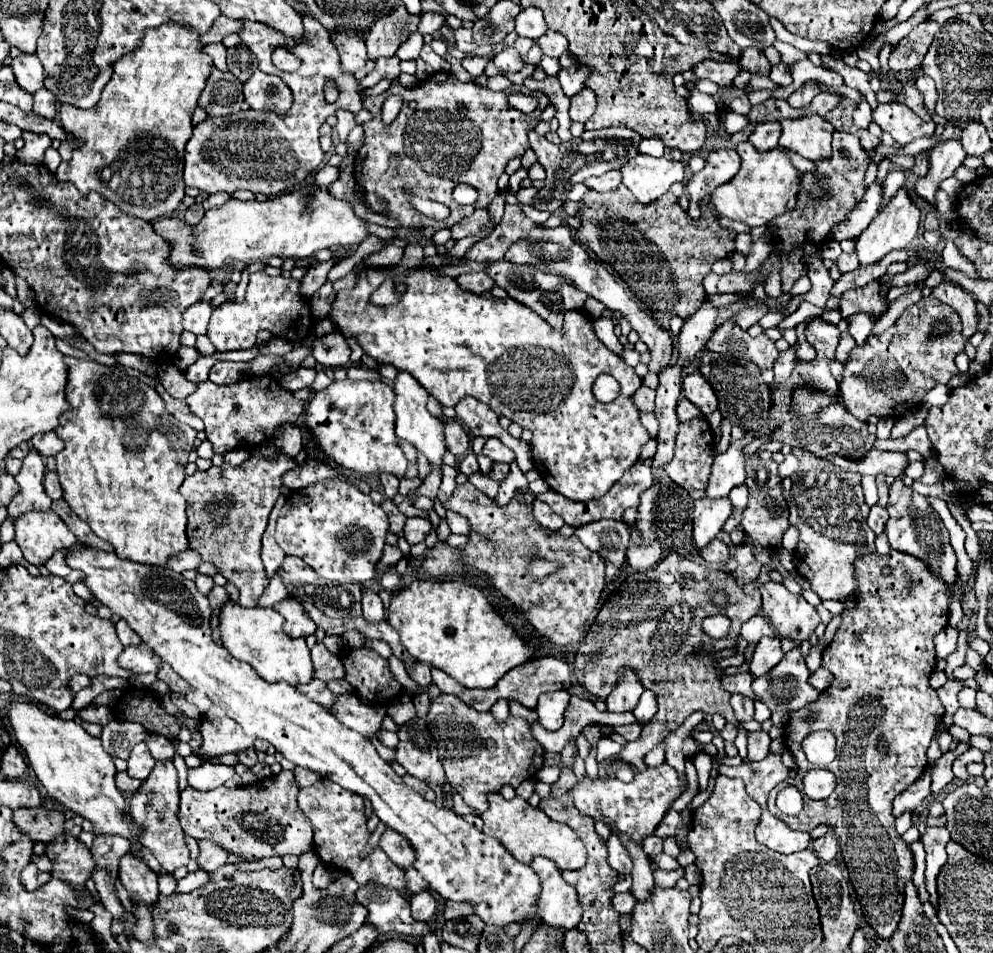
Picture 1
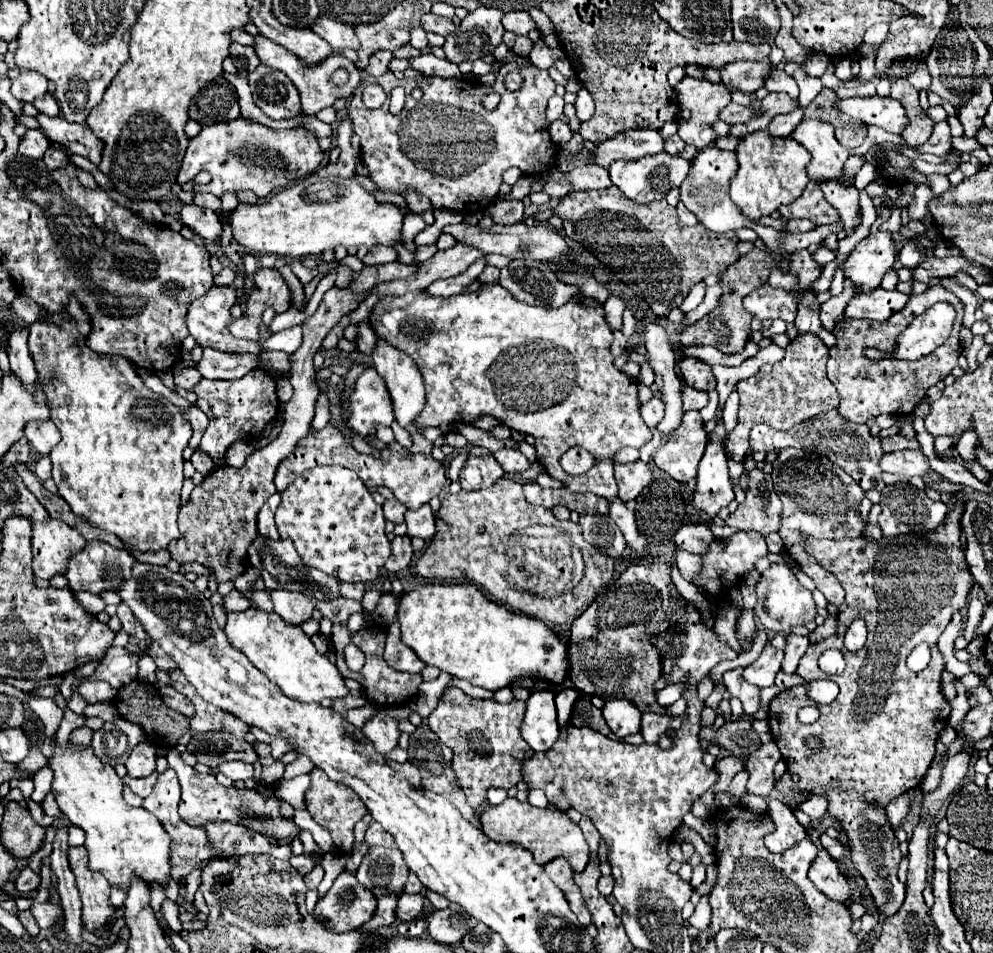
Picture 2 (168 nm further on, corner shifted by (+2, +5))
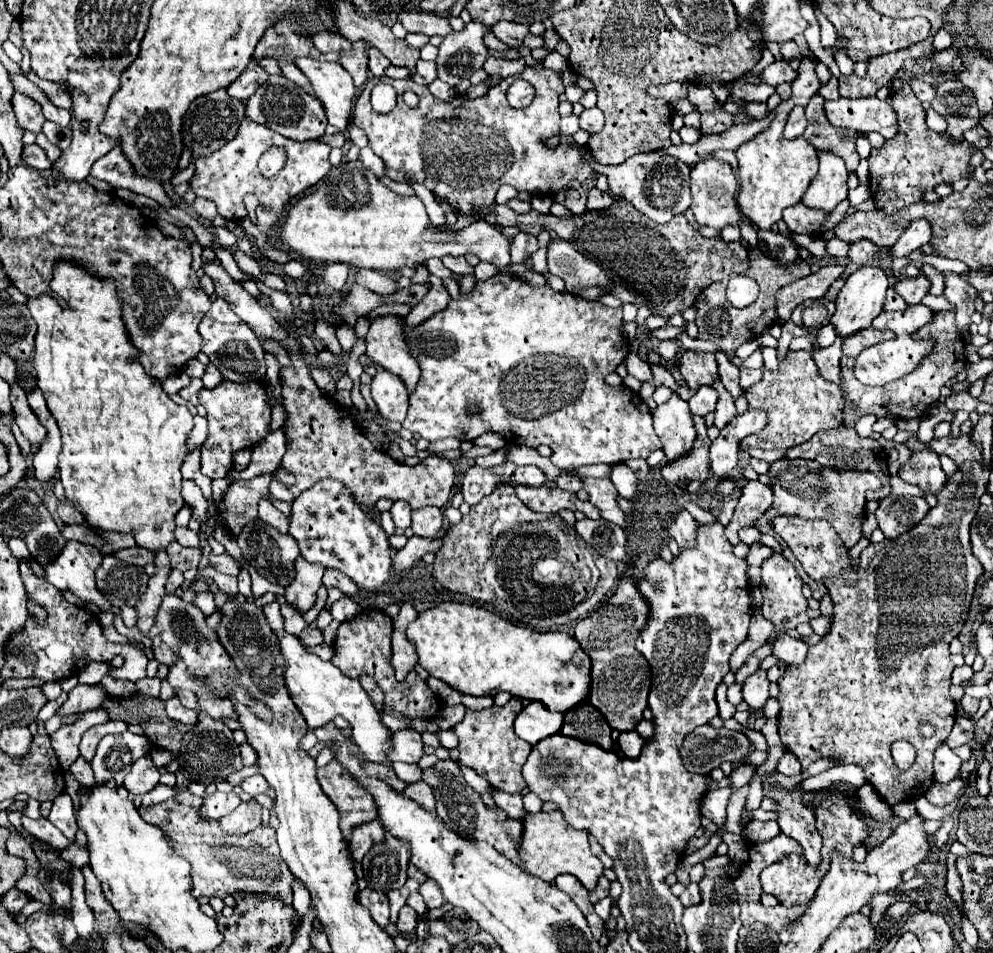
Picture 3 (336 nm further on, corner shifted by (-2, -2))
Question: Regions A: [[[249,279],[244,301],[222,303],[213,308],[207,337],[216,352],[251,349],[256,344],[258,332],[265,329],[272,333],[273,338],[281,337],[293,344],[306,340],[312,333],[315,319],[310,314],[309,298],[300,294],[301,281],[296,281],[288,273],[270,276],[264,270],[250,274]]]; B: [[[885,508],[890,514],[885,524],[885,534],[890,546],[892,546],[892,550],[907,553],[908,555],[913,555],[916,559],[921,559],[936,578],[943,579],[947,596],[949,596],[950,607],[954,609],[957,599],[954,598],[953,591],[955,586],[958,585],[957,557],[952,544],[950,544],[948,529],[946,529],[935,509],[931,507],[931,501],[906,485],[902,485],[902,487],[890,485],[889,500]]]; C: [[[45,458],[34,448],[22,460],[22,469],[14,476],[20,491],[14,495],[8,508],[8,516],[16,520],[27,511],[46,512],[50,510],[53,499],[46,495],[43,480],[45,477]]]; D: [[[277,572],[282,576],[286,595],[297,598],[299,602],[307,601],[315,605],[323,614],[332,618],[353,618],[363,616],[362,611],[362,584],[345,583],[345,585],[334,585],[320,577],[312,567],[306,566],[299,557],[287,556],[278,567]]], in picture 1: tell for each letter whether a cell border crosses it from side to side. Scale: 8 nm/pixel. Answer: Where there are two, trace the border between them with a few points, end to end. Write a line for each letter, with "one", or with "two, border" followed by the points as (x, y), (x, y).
A: one
B: one
C: one
D: one

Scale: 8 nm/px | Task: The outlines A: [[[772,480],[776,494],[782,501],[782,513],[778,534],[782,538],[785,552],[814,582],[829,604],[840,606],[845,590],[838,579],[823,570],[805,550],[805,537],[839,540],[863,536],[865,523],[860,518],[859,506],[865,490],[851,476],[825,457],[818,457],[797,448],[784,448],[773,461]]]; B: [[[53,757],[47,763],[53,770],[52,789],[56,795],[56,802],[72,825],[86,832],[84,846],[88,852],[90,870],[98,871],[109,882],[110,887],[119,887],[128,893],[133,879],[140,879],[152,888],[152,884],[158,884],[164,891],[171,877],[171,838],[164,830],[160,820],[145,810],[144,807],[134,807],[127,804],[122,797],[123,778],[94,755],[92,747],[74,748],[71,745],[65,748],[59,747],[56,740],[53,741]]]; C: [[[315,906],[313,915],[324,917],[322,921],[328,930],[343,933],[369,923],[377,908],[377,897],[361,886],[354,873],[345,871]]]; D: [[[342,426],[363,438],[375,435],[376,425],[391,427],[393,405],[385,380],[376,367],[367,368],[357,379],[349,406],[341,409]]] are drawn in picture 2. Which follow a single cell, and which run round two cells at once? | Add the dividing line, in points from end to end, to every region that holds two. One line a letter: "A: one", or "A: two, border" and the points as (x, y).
A: one
B: one
C: one
D: one

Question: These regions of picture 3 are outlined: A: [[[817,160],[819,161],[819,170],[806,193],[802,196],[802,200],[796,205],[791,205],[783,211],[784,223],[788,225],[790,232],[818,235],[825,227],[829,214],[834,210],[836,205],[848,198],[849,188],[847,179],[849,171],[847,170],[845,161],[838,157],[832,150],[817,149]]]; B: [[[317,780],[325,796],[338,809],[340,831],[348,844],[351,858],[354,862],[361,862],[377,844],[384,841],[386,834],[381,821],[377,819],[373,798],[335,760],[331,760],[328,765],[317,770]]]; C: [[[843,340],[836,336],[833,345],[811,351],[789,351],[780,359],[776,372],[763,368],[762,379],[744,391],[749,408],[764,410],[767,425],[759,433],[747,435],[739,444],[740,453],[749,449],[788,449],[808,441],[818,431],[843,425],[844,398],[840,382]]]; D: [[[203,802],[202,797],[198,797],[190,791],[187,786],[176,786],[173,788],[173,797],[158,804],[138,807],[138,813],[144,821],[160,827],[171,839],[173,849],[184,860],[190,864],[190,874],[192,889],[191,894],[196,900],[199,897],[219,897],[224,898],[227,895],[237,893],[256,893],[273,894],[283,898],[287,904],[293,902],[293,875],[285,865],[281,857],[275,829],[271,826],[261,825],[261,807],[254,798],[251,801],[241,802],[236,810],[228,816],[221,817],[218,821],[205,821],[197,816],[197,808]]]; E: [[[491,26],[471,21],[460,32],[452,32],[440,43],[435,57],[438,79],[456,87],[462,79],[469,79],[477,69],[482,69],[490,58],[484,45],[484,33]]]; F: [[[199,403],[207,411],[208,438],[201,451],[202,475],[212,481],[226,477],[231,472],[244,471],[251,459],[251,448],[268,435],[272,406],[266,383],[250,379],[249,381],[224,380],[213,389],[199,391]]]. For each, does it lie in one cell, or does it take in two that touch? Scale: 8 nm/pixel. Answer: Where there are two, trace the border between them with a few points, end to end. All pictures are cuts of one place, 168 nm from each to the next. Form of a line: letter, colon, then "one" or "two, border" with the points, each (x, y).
A: two, border (801, 202), (803, 201), (815, 208), (821, 208), (829, 213)
B: two, border (376, 819), (358, 824), (353, 829), (348, 844)
C: two, border (812, 352), (811, 357), (819, 372), (825, 378), (838, 384)
D: two, border (218, 821), (218, 826), (226, 835), (243, 835), (261, 826)
E: one
F: two, border (250, 449), (241, 448), (232, 457), (232, 468), (234, 470)

